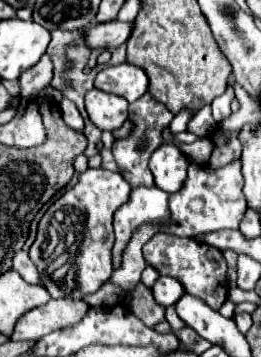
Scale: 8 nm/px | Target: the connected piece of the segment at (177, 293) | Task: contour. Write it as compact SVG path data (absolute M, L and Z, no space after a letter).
M160 276L154 282L152 292L154 292L154 300L166 308L166 306L172 306L180 300L180 296L184 294L184 288L180 288L178 280L172 280L170 276Z

